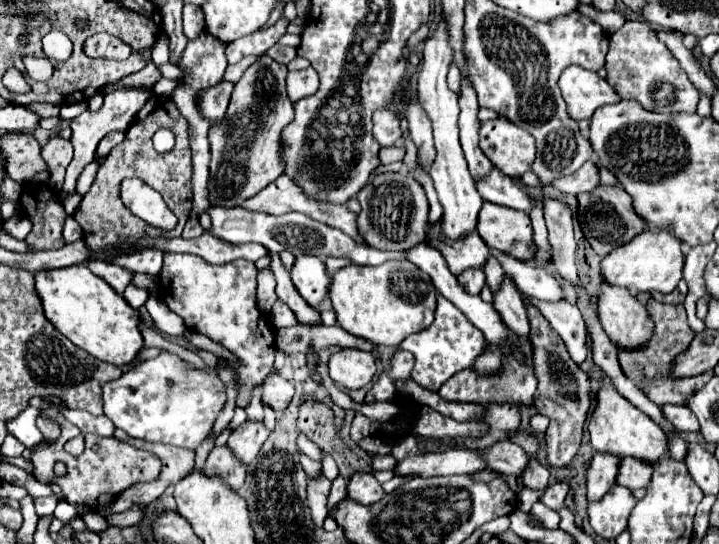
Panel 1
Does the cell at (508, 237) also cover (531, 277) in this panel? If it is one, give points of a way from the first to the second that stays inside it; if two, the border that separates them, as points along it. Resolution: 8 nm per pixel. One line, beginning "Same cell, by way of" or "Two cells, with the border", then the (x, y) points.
Two cells, with the border (490, 249), (495, 249), (496, 251), (503, 253), (504, 255), (511, 255), (512, 259), (522, 260), (523, 262), (534, 261)

